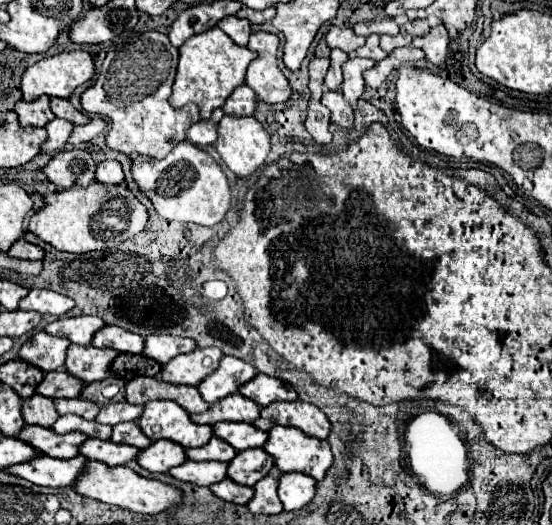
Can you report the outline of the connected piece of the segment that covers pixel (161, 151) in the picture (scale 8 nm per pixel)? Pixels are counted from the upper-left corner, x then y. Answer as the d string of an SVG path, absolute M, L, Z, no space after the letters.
M146 31L138 35L136 41L106 53L100 75L82 91L80 103L86 113L94 113L110 121L110 131L106 135L106 145L110 149L126 153L132 159L136 155L162 159L176 143L186 139L188 127L200 121L198 107L186 105L182 109L174 109L168 103L176 63L178 49L164 33L158 31Z

